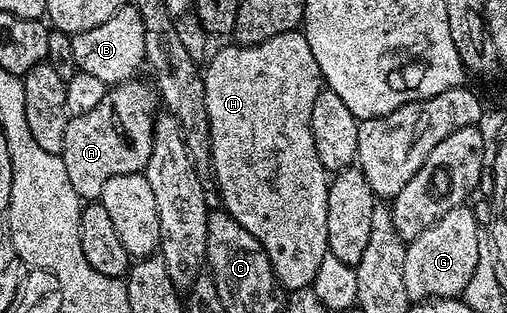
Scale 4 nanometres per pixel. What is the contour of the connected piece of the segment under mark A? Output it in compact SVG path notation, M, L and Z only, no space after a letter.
M131 78L113 85L100 98L97 106L92 106L79 116L71 116L65 130L61 158L64 170L68 170L68 180L83 201L99 199L108 182L120 174L141 173L146 167L154 145L154 121L159 111L160 96L153 87L137 84Z

